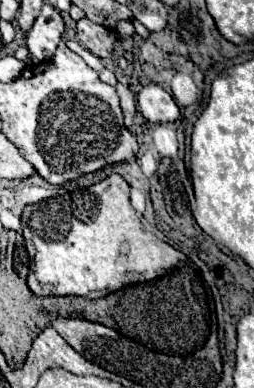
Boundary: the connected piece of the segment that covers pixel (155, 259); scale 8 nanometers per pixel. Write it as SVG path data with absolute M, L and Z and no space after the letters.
M111 174L109 178L67 192L63 196L53 196L43 202L31 204L23 210L23 222L31 228L35 244L35 260L27 276L27 286L37 296L81 296L96 300L105 294L111 294L129 284L153 280L163 272L185 262L185 254L159 240L153 232L145 230L137 212L129 202L129 184L119 176Z

